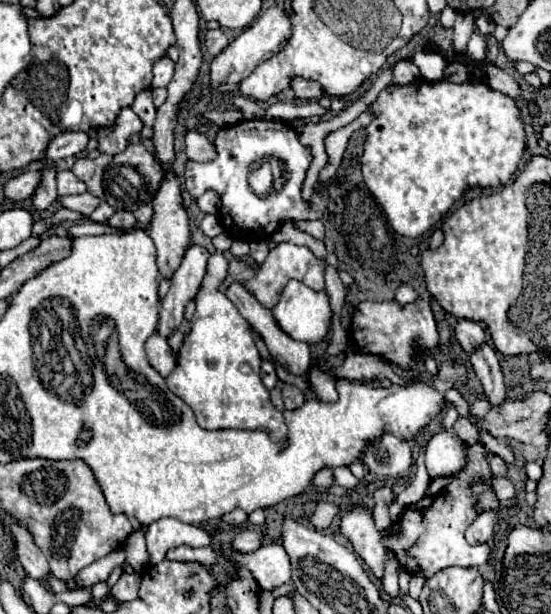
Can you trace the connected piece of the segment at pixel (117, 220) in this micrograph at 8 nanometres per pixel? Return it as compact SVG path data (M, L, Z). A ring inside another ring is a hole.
M116 211L112 217L110 217L110 221L108 221L108 225L112 225L112 227L122 227L122 229L130 229L130 227L134 227L138 221L136 221L136 217L130 213L130 211Z

